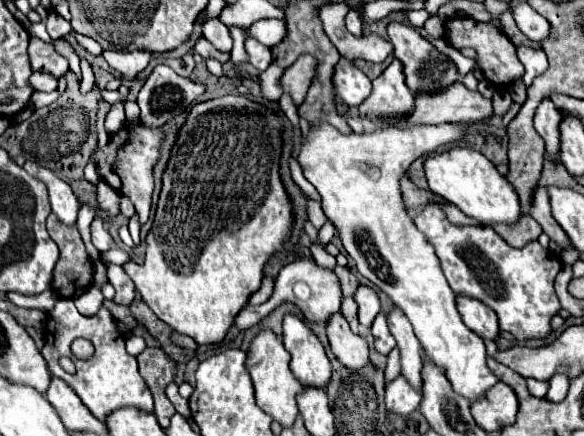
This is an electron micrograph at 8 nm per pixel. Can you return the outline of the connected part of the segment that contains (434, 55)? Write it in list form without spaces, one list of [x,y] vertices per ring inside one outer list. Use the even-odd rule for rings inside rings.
[[[391,21],[387,25],[387,33],[389,33],[389,39],[395,47],[393,55],[405,67],[403,69],[405,71],[405,81],[407,81],[411,93],[415,93],[415,91],[437,91],[439,87],[445,87],[447,83],[455,83],[459,79],[455,65],[445,55],[441,55],[427,39],[423,39],[417,31],[411,31],[411,27],[401,25],[399,21]]]

